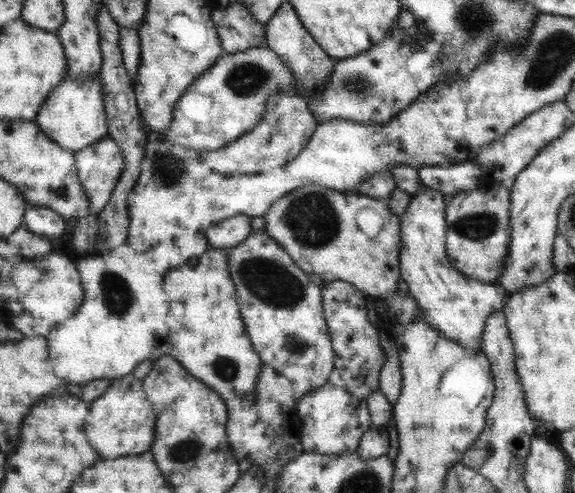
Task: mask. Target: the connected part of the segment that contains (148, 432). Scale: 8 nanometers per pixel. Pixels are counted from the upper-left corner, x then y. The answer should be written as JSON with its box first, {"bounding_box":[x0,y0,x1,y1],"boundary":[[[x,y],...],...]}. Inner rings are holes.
{"bounding_box":[85,374,155,458],"boundary":[[[131,374],[119,376],[119,378],[106,378],[112,379],[113,383],[103,393],[101,398],[95,398],[91,402],[89,414],[87,414],[87,424],[85,424],[85,432],[87,438],[93,446],[93,450],[103,456],[103,458],[127,458],[127,456],[137,456],[143,454],[151,448],[153,444],[153,436],[155,436],[155,413],[151,412],[151,404],[145,398],[145,391],[142,389],[142,380],[133,378]]]}

